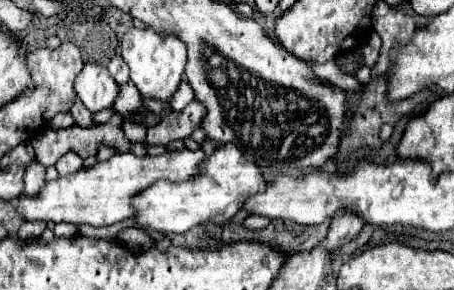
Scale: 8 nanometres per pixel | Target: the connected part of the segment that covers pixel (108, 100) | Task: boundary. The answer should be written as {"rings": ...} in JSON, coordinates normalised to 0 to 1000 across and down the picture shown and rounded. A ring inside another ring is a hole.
{"rings":[[[185,221],[185,241],[167,269],[167,324],[194,366],[198,386],[216,386],[242,372],[260,331],[260,290],[242,262],[233,228],[220,221]]]}

